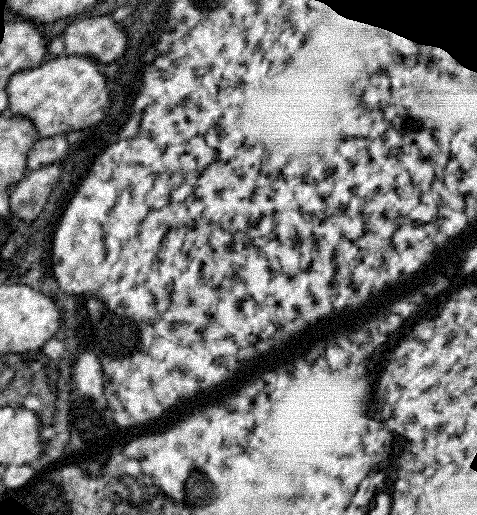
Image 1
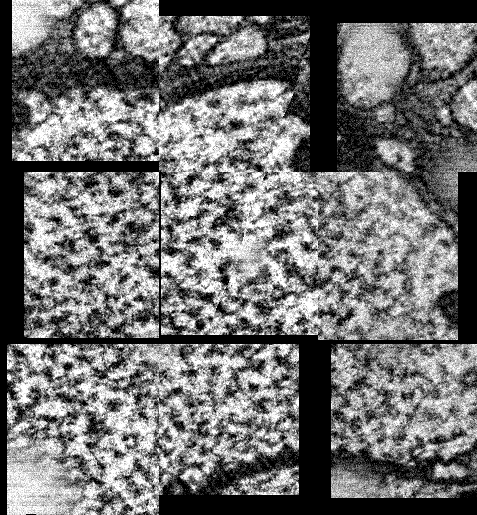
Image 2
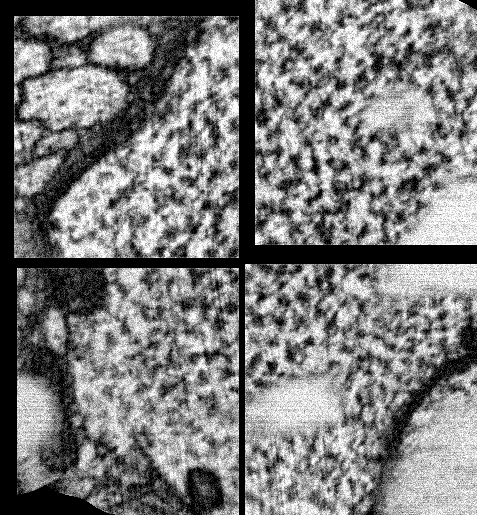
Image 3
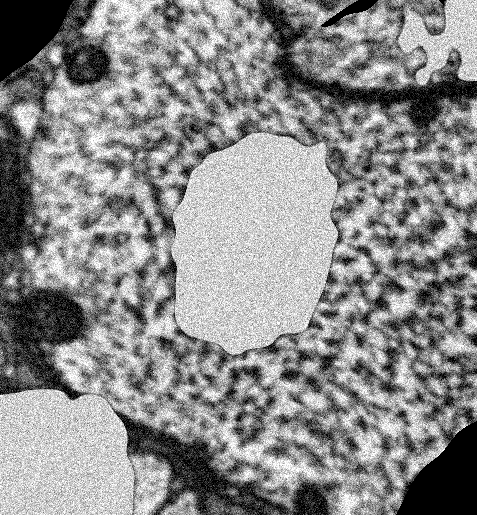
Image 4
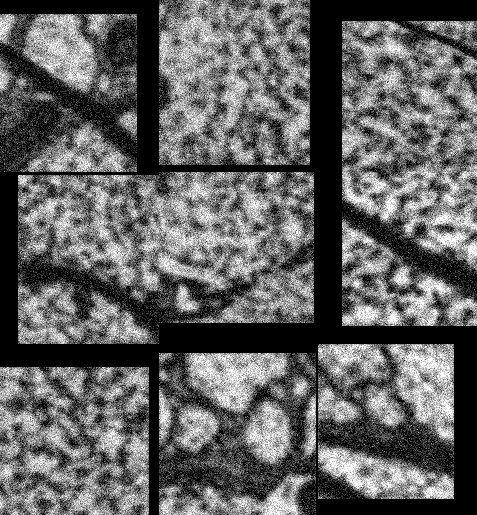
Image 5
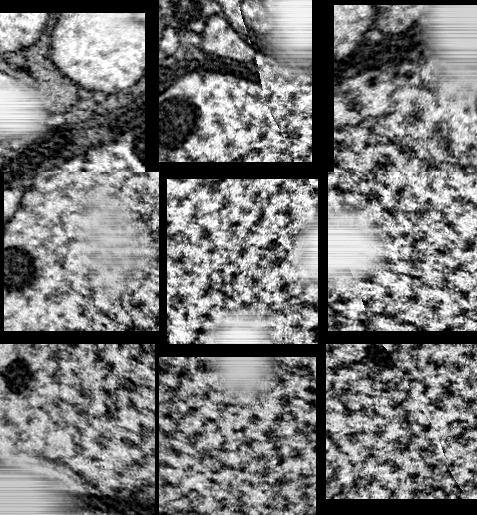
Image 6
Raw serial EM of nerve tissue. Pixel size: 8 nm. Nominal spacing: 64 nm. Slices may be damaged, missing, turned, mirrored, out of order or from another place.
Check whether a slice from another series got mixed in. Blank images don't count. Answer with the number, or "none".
none

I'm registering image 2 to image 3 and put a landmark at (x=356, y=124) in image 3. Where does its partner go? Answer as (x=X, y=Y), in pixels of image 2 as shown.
(x=96, y=293)

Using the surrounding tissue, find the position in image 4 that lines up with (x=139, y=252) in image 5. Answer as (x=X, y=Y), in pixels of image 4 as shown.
(x=374, y=142)

